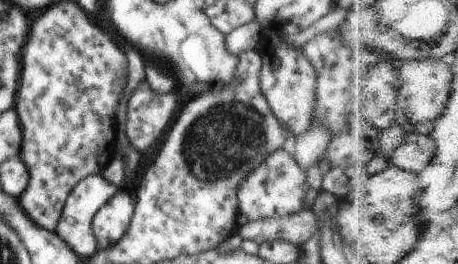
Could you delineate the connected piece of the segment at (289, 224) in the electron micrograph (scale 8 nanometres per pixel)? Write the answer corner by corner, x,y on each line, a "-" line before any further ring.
301,209
298,213
277,218
249,220
238,232
244,239
257,244
273,241
287,241
300,248
318,230
315,209

